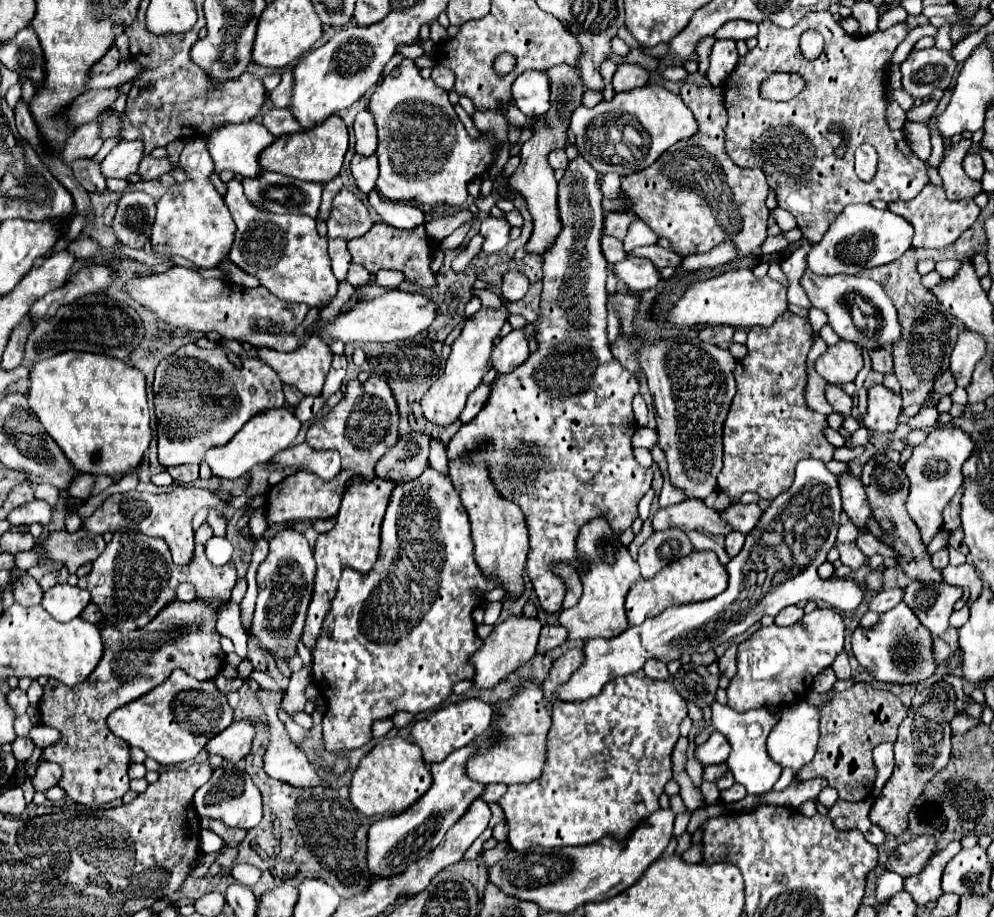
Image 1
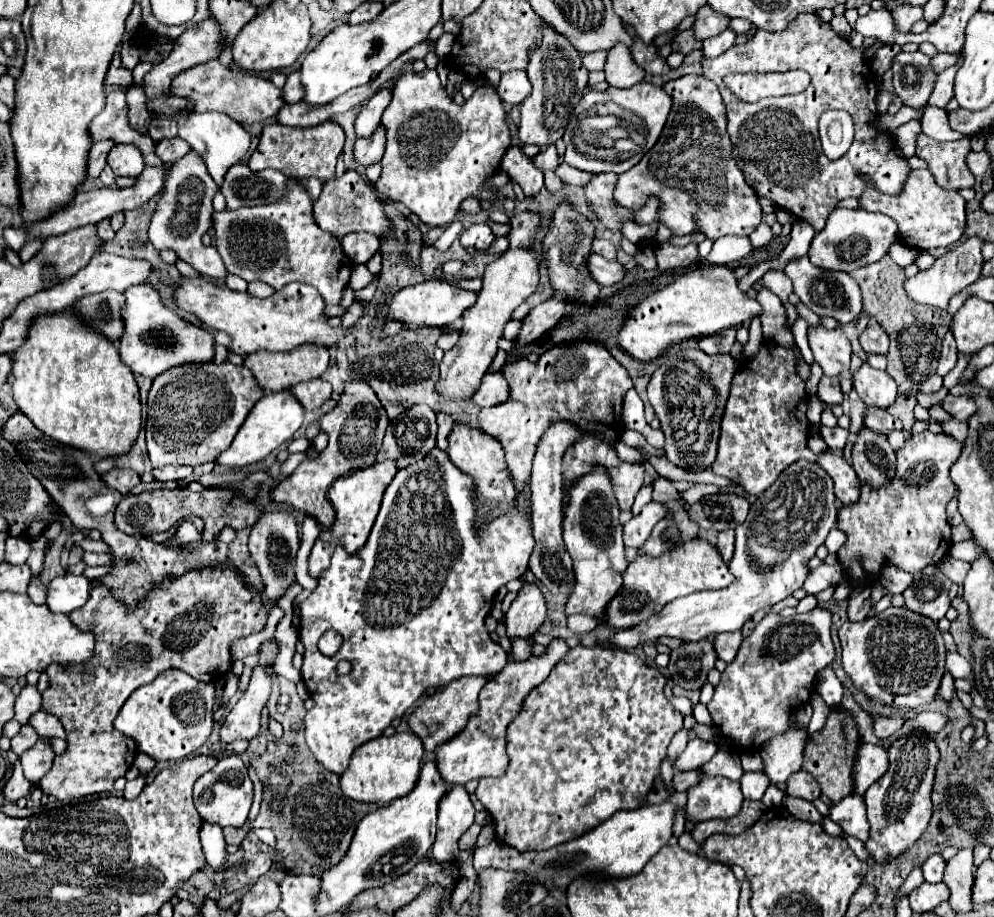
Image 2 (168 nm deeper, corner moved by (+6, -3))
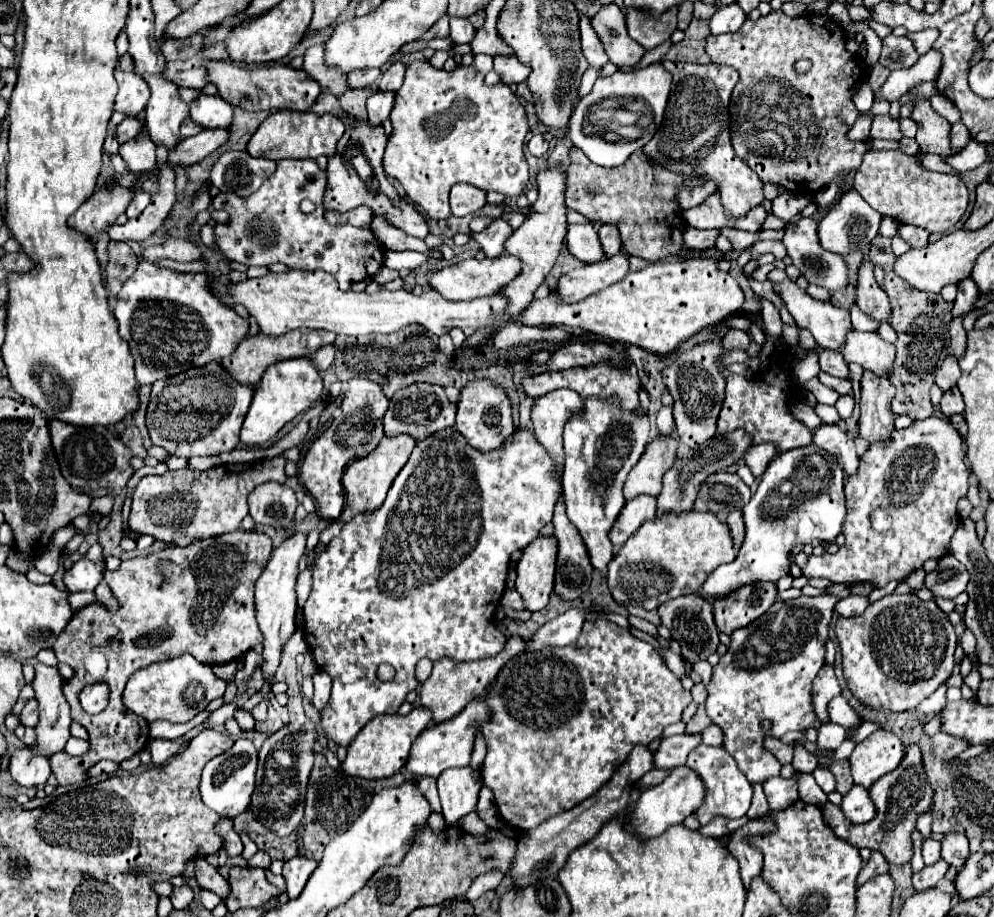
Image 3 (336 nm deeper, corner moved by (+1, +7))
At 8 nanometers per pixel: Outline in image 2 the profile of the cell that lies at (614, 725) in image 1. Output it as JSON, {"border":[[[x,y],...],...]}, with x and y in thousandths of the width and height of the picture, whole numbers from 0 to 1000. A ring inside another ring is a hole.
{"border":[[[579,704],[579,707],[573,707],[573,711],[555,728],[549,744],[545,744],[529,761],[525,776],[511,792],[509,818],[511,818],[511,824],[513,824],[513,835],[509,840],[509,844],[505,848],[487,848],[487,851],[483,851],[483,857],[479,859],[481,872],[487,877],[487,881],[497,892],[499,912],[505,918],[513,920],[515,925],[519,925],[519,927],[549,927],[549,925],[561,923],[565,918],[573,918],[577,914],[584,914],[592,905],[604,901],[612,892],[616,892],[622,883],[646,881],[650,877],[652,864],[658,859],[660,846],[664,846],[664,833],[670,827],[670,816],[672,816],[676,803],[686,794],[686,785],[688,785],[688,781],[670,761],[668,750],[670,750],[668,735],[662,728],[652,726],[650,720],[646,720],[638,711],[618,711],[618,709],[608,707],[608,704],[598,704],[598,707]]]}

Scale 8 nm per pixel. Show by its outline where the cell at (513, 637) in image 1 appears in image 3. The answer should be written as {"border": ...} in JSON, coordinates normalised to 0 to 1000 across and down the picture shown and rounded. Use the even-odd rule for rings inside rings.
{"border":[[[542,582],[538,591],[532,591],[524,600],[524,609],[518,617],[518,643],[526,650],[528,663],[534,667],[548,663],[552,656],[552,648],[556,643],[560,595],[562,593],[558,591],[556,582]]]}

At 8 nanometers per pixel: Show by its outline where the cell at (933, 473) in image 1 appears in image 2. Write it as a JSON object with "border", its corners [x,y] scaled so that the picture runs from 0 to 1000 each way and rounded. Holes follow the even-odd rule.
{"border":[[[920,473],[911,480],[909,489],[901,493],[899,523],[882,533],[867,529],[865,545],[845,556],[841,574],[851,580],[853,591],[843,600],[843,611],[857,630],[865,637],[877,635],[891,613],[911,624],[924,624],[934,615],[944,615],[956,604],[958,589],[952,550],[962,541],[962,530],[954,515],[966,493],[968,484],[954,473]]]}

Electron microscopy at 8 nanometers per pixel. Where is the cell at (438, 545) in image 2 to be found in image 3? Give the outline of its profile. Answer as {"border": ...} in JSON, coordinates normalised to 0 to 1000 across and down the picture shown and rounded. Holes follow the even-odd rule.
{"border":[[[450,467],[444,471],[434,473],[434,478],[428,478],[424,482],[420,482],[420,486],[415,489],[415,495],[411,499],[411,504],[405,508],[405,513],[399,517],[397,526],[393,528],[387,547],[379,554],[379,556],[371,556],[365,561],[359,561],[357,565],[353,565],[343,582],[339,587],[335,587],[325,602],[319,604],[317,609],[317,619],[315,619],[315,639],[313,639],[313,648],[311,654],[305,663],[307,670],[307,696],[309,702],[313,707],[313,713],[319,722],[319,728],[329,733],[335,739],[335,755],[333,755],[333,763],[327,770],[327,774],[323,776],[323,790],[327,800],[337,807],[341,814],[351,814],[351,809],[359,803],[359,798],[377,781],[381,779],[397,779],[401,774],[401,770],[407,766],[409,757],[413,752],[420,750],[420,739],[418,739],[418,724],[424,718],[432,718],[432,720],[442,720],[446,715],[470,722],[470,720],[482,720],[482,718],[490,718],[496,715],[500,711],[506,709],[510,694],[504,691],[494,678],[496,678],[496,670],[504,656],[504,650],[508,646],[508,630],[512,624],[512,613],[514,613],[514,604],[518,600],[528,598],[540,582],[542,578],[554,569],[556,565],[556,556],[558,556],[558,547],[564,541],[564,526],[558,521],[558,502],[554,499],[554,495],[550,495],[550,491],[544,486],[544,482],[538,478],[536,471],[526,469],[526,467],[518,467],[516,475],[512,478],[512,482],[508,482],[502,491],[496,491],[492,495],[484,495],[482,491],[478,491],[476,486],[470,484],[470,480],[458,469],[458,467]],[[381,724],[393,724],[397,728],[397,739],[393,744],[383,744],[379,739],[379,726]]]}

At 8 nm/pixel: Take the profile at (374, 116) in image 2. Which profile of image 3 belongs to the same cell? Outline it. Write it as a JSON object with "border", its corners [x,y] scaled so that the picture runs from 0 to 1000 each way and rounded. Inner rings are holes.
{"border":[[[395,68],[389,79],[383,83],[383,89],[381,89],[381,96],[383,98],[395,98],[399,100],[405,92],[405,81],[407,81],[407,70],[405,68]]]}

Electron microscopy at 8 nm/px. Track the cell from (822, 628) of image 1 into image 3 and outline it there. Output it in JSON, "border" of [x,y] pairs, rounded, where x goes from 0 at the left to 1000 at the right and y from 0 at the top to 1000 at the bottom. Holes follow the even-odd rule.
{"border":[[[826,648],[780,656],[766,674],[735,691],[731,713],[717,728],[715,744],[711,746],[711,779],[725,792],[729,818],[741,829],[743,840],[756,855],[784,846],[786,840],[786,831],[768,814],[768,783],[778,787],[780,805],[796,796],[818,794],[820,790],[816,746],[830,724],[832,687],[842,654],[840,650]]]}

